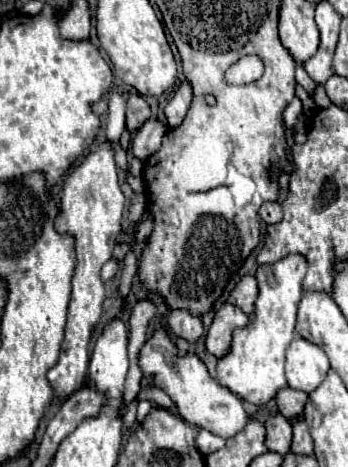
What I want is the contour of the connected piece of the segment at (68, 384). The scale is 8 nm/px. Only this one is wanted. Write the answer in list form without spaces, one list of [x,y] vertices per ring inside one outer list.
[[[102,143],[86,155],[86,159],[74,167],[68,175],[60,199],[60,215],[56,219],[56,229],[60,233],[72,233],[76,237],[76,259],[78,267],[72,277],[72,295],[68,305],[68,321],[64,331],[64,341],[60,345],[58,363],[48,371],[48,383],[52,385],[54,399],[66,399],[80,389],[86,379],[88,365],[88,343],[94,327],[102,315],[104,301],[104,281],[100,279],[102,265],[112,257],[116,237],[122,231],[122,211],[124,193],[118,185],[118,173],[114,163],[114,151],[110,143]]]

